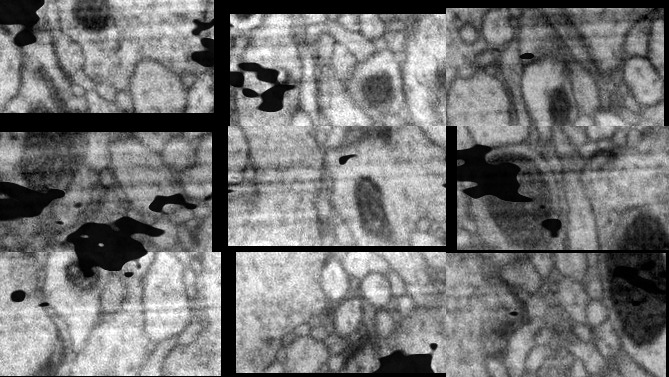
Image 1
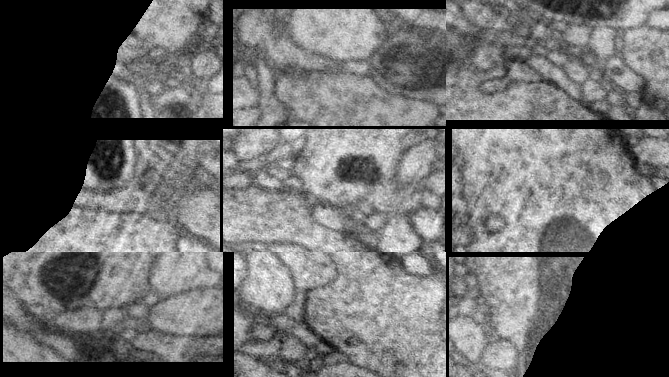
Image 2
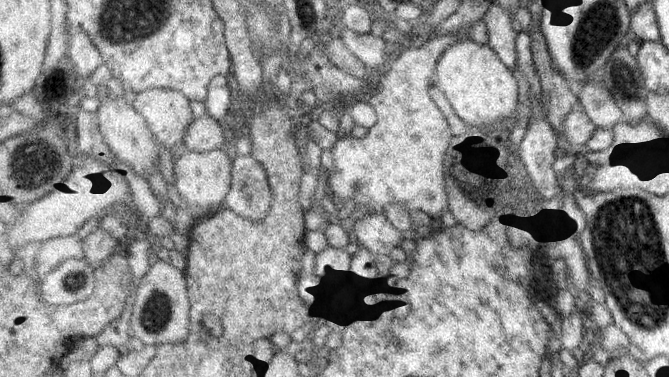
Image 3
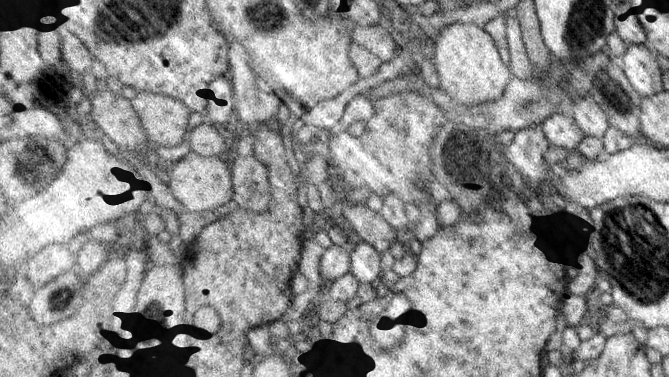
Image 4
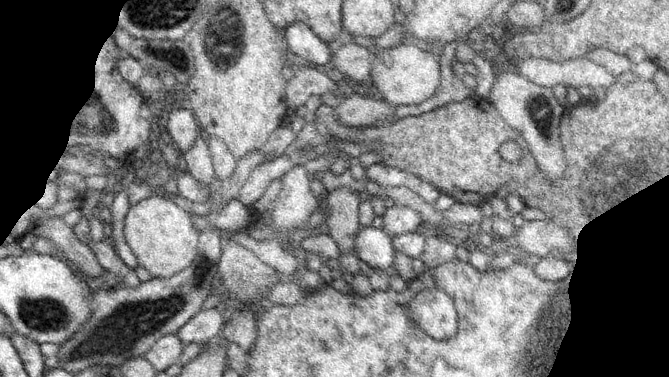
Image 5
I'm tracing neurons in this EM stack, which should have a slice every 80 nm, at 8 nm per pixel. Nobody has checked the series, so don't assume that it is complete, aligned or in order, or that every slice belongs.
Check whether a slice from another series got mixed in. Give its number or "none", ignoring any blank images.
none

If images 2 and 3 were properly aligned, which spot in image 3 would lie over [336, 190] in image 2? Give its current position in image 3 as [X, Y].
[337, 188]

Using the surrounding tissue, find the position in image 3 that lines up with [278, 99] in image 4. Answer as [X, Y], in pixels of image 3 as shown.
[281, 94]

